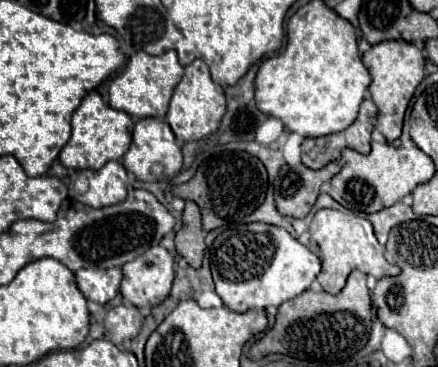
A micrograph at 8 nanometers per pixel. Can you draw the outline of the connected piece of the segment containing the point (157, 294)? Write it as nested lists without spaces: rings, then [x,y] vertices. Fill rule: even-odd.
[[[153,246],[123,264],[121,294],[137,308],[157,306],[169,296],[173,278],[173,256],[163,246]]]

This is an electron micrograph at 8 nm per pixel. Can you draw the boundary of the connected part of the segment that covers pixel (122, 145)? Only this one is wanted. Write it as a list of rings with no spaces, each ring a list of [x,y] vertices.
[[[93,90],[83,98],[79,108],[73,112],[73,118],[71,118],[73,132],[71,132],[69,142],[63,146],[63,150],[59,154],[59,160],[61,160],[63,166],[75,168],[75,170],[81,170],[81,168],[99,170],[103,164],[107,164],[111,160],[121,162],[123,154],[127,152],[127,146],[131,146],[133,126],[135,126],[135,120],[127,112],[111,108]]]

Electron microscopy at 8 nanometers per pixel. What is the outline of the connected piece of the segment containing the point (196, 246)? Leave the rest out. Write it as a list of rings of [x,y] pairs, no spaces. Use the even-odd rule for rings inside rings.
[[[187,200],[183,210],[183,226],[175,236],[177,252],[193,266],[201,268],[201,260],[205,254],[205,230],[201,228],[201,212],[199,206]]]

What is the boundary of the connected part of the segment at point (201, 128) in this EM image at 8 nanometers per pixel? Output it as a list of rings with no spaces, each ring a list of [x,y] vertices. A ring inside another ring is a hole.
[[[193,60],[189,66],[185,66],[185,76],[175,86],[171,104],[167,110],[167,124],[171,126],[177,143],[183,145],[193,140],[201,140],[215,132],[221,124],[221,118],[225,114],[225,94],[221,86],[211,80],[209,68],[203,60]]]

